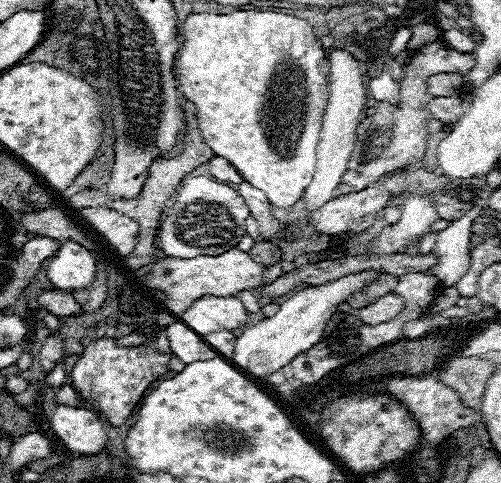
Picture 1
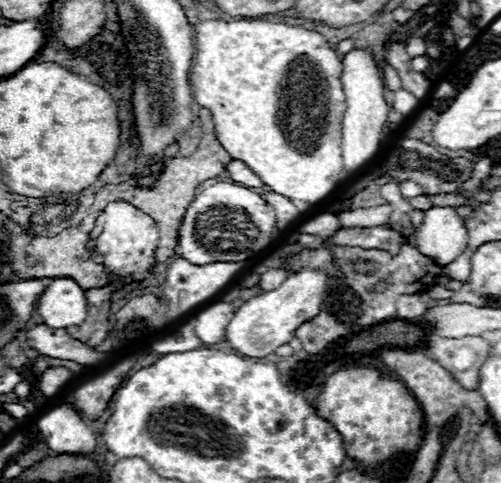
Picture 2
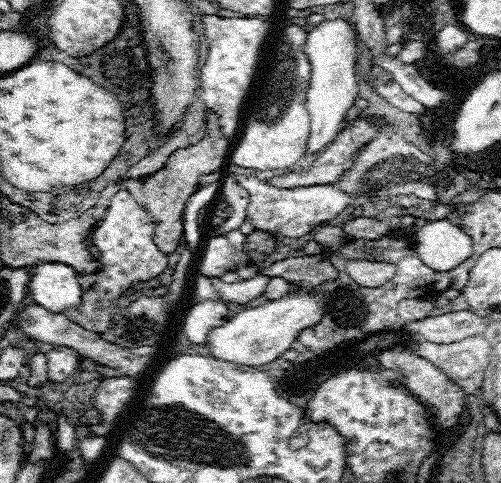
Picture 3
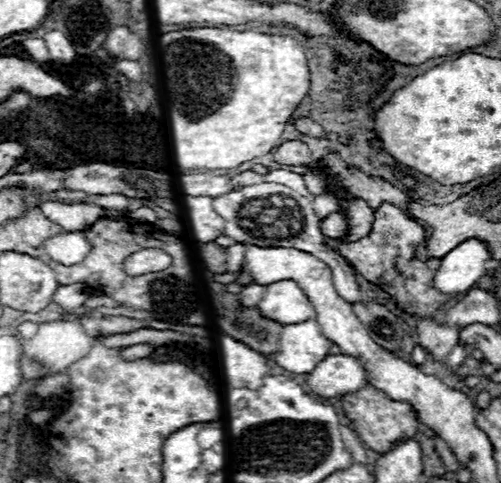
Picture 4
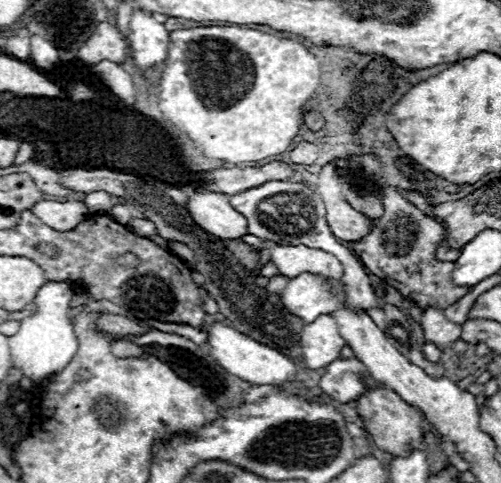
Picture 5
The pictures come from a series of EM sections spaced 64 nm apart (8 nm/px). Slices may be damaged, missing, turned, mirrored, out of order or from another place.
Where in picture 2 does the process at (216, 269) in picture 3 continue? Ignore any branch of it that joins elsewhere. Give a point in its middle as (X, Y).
(190, 292)

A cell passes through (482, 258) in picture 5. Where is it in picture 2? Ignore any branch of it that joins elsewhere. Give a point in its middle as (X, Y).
(63, 303)

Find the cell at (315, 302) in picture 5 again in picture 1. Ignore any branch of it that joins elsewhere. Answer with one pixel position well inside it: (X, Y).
(207, 314)

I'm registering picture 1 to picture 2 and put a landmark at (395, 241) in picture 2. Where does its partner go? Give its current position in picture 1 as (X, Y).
(400, 266)

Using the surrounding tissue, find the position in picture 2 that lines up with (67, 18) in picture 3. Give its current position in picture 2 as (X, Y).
(62, 20)

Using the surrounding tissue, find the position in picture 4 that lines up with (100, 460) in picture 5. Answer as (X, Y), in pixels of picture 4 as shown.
(112, 458)

